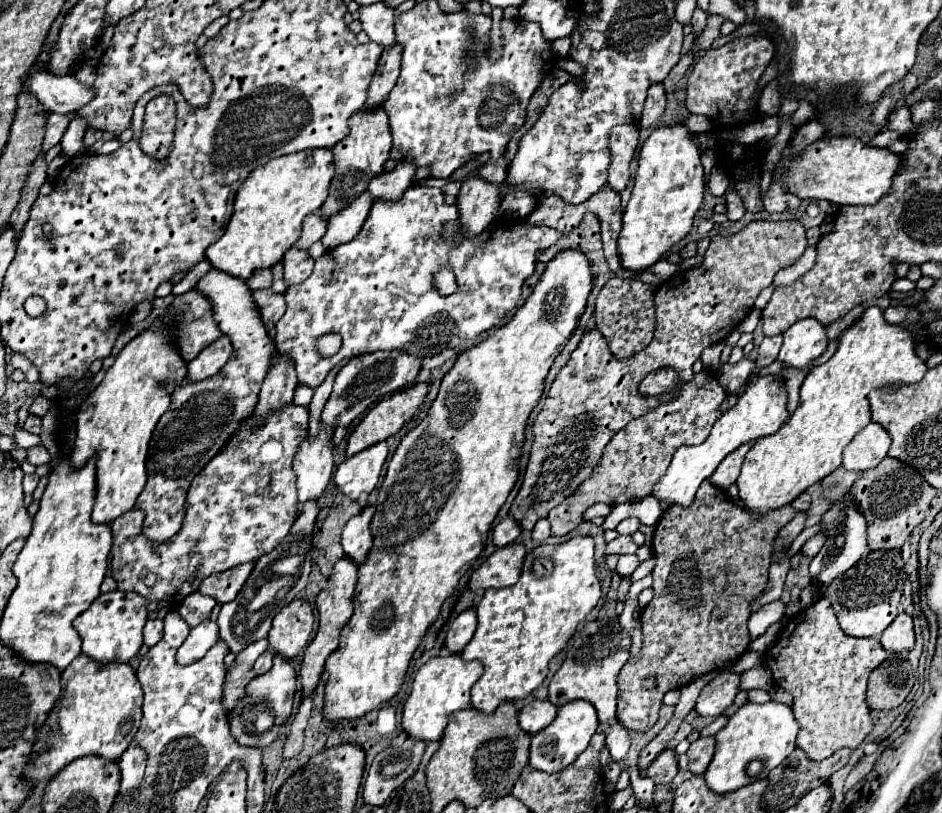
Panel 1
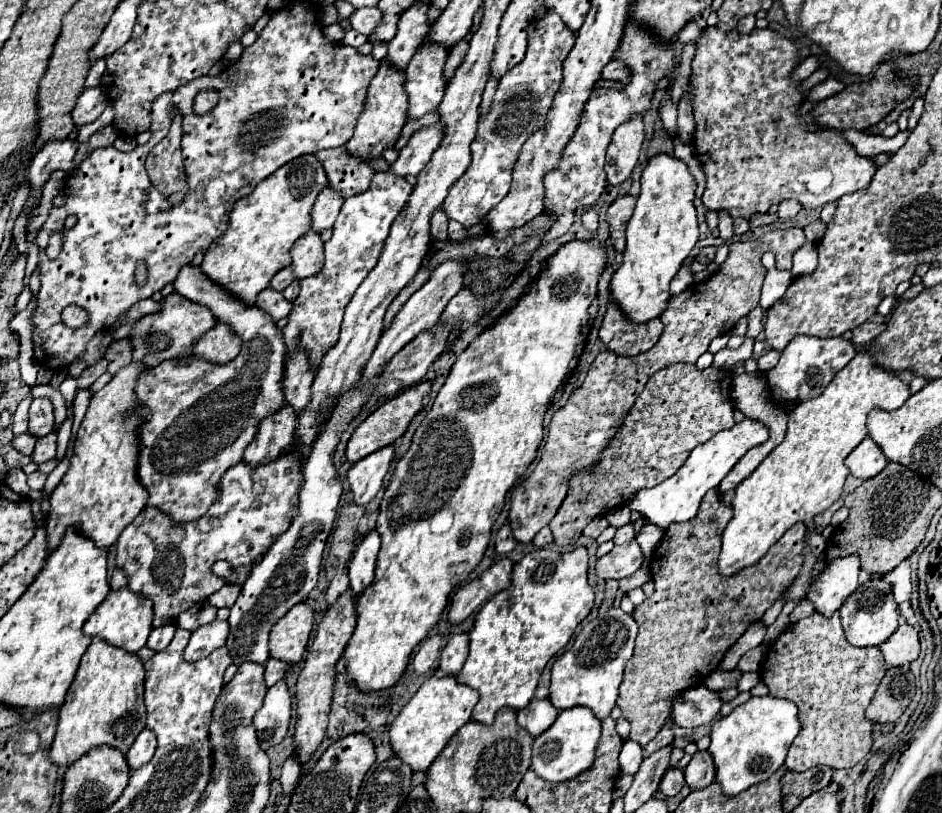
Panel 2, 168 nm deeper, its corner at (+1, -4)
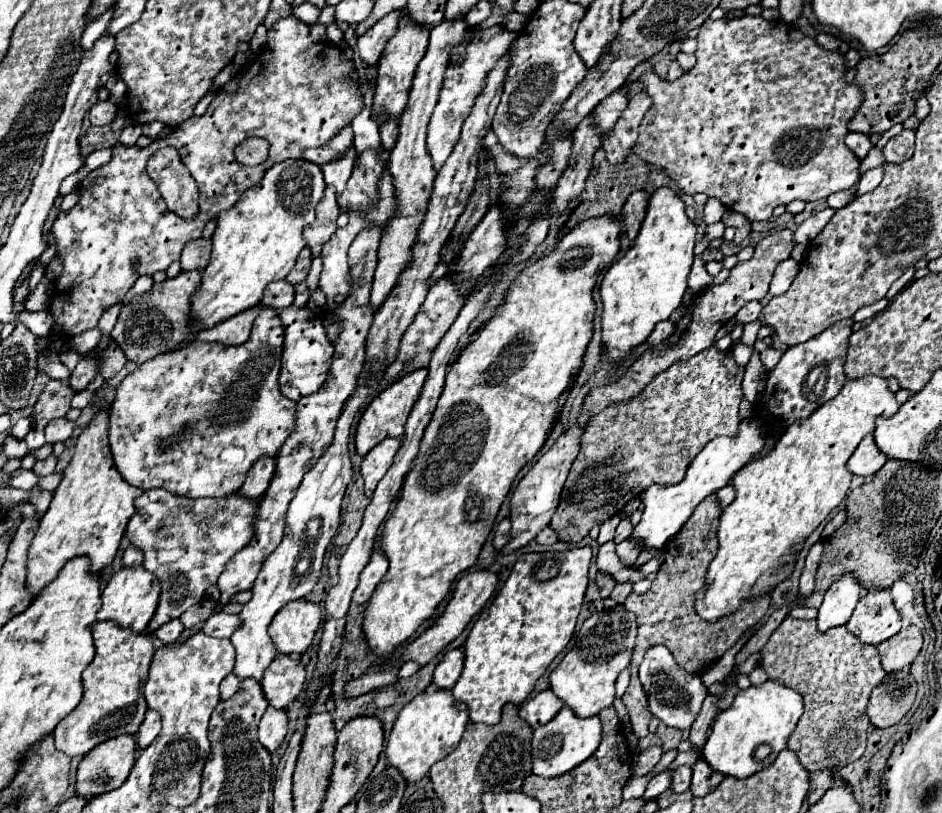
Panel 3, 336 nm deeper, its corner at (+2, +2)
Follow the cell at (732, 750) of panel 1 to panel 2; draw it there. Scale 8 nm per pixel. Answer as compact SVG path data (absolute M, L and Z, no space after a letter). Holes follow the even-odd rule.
M766 695L766 697L750 697L744 705L736 707L728 717L722 717L720 721L714 723L712 727L712 743L708 747L712 759L714 759L714 765L716 765L716 783L722 787L722 793L732 797L732 795L738 795L740 791L768 779L776 769L780 769L784 765L784 759L786 759L786 753L792 745L792 741L796 739L800 731L800 719L798 719L798 709L792 701L786 701L786 699L776 699L772 695Z

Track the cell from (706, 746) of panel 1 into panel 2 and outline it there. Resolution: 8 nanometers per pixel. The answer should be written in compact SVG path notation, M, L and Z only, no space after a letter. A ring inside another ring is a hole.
M696 751L690 759L690 763L684 767L686 783L692 789L706 787L714 781L714 761L708 751Z

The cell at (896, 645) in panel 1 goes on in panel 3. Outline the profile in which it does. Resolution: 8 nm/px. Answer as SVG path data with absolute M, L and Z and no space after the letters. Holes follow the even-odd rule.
M913 625L901 629L893 639L887 639L885 643L877 645L881 665L885 671L899 671L909 667L919 655L921 647L923 647L923 635Z

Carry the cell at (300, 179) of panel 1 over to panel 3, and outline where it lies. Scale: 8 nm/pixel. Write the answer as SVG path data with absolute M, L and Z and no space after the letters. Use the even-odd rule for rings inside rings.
M287 159L273 165L263 179L247 189L243 197L227 211L217 215L217 229L213 235L213 251L207 269L203 271L201 285L191 297L191 327L199 331L215 327L219 321L225 321L245 309L251 309L261 303L263 291L271 281L285 279L295 265L301 249L305 247L303 229L315 221L315 207L321 201L325 191L325 181L321 167L305 159Z

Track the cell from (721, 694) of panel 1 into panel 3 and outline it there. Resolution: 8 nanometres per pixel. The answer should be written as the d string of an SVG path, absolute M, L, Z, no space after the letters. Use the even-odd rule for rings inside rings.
M651 647L645 653L645 659L639 667L639 679L647 691L647 703L649 703L649 711L661 719L665 725L675 727L675 729L689 729L699 713L699 707L705 699L705 687L701 683L701 675L699 673L687 673L683 669L679 669L679 665L675 663L675 659L671 657L671 653L667 651L667 647Z

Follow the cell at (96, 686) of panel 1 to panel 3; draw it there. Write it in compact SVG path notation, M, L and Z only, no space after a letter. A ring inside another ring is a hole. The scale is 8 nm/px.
M103 621L95 623L93 639L95 659L83 671L83 699L77 709L69 713L53 731L55 747L69 757L83 757L95 745L111 737L135 735L147 711L143 683L147 683L151 655L155 653L153 639L149 635L135 635L135 631L123 631L123 627L115 627L115 623Z

